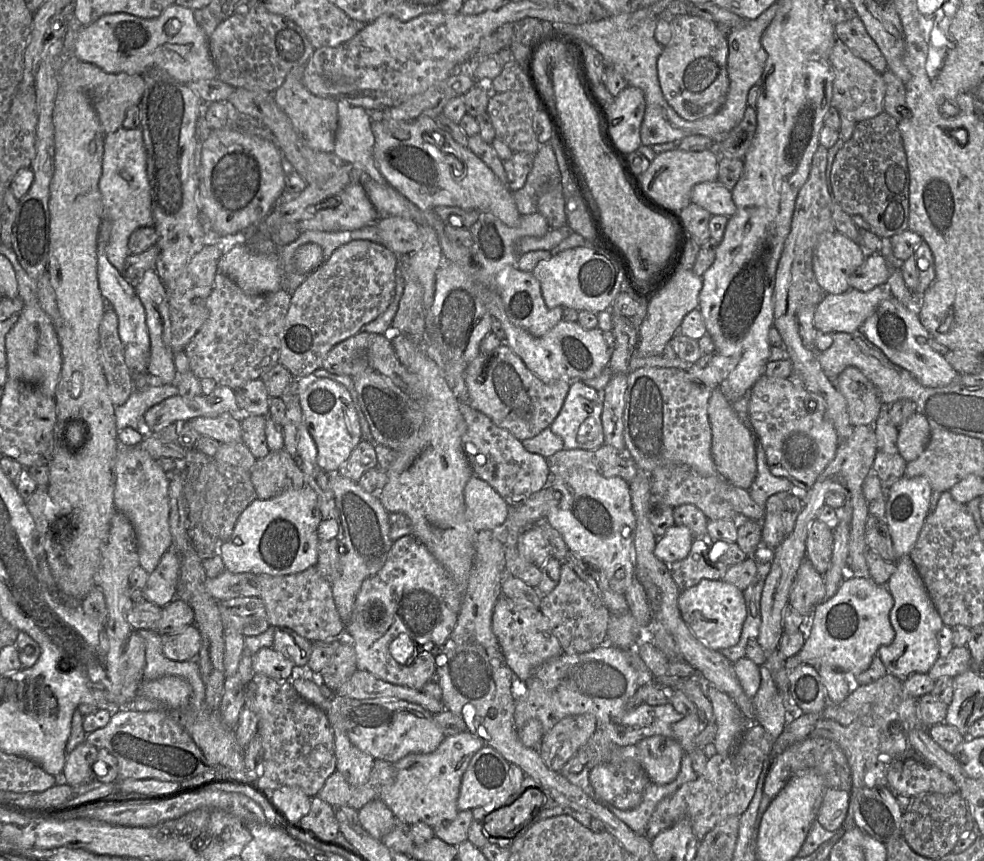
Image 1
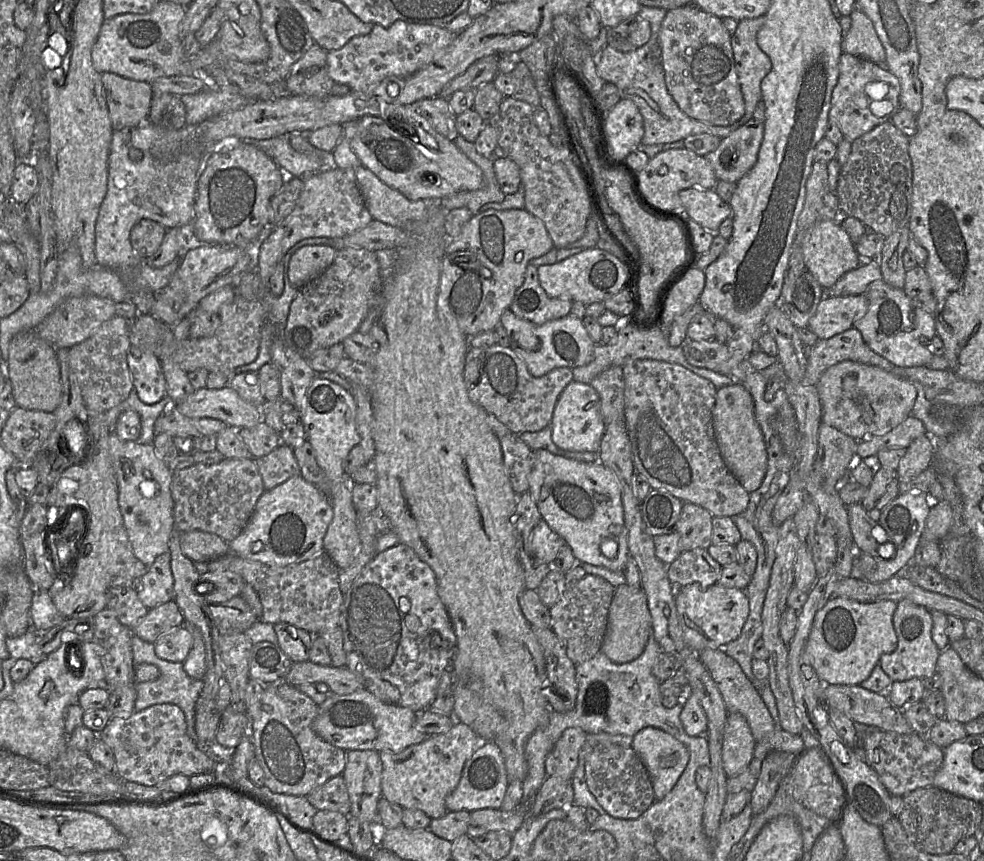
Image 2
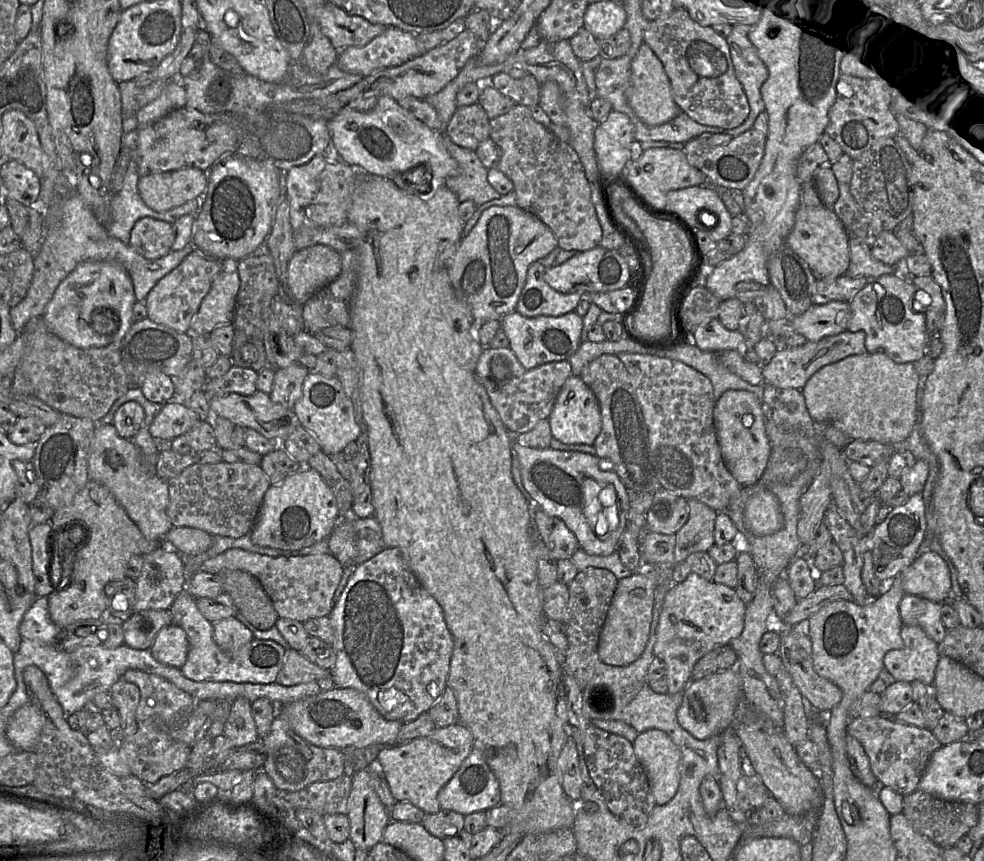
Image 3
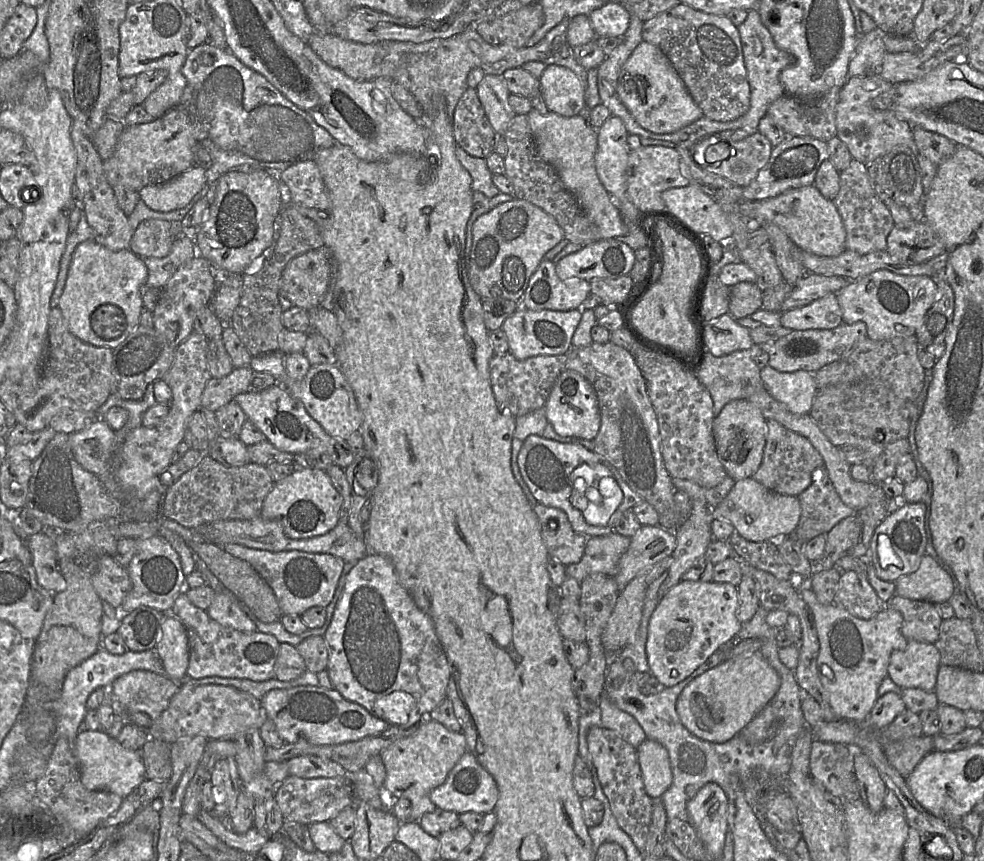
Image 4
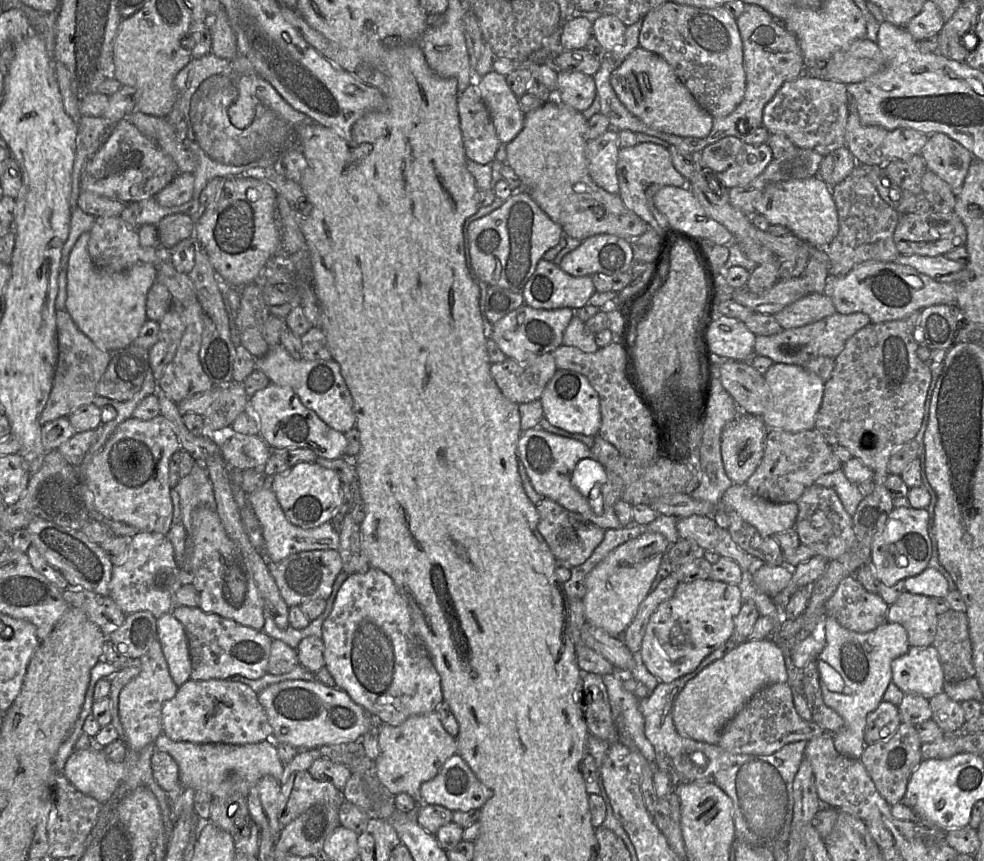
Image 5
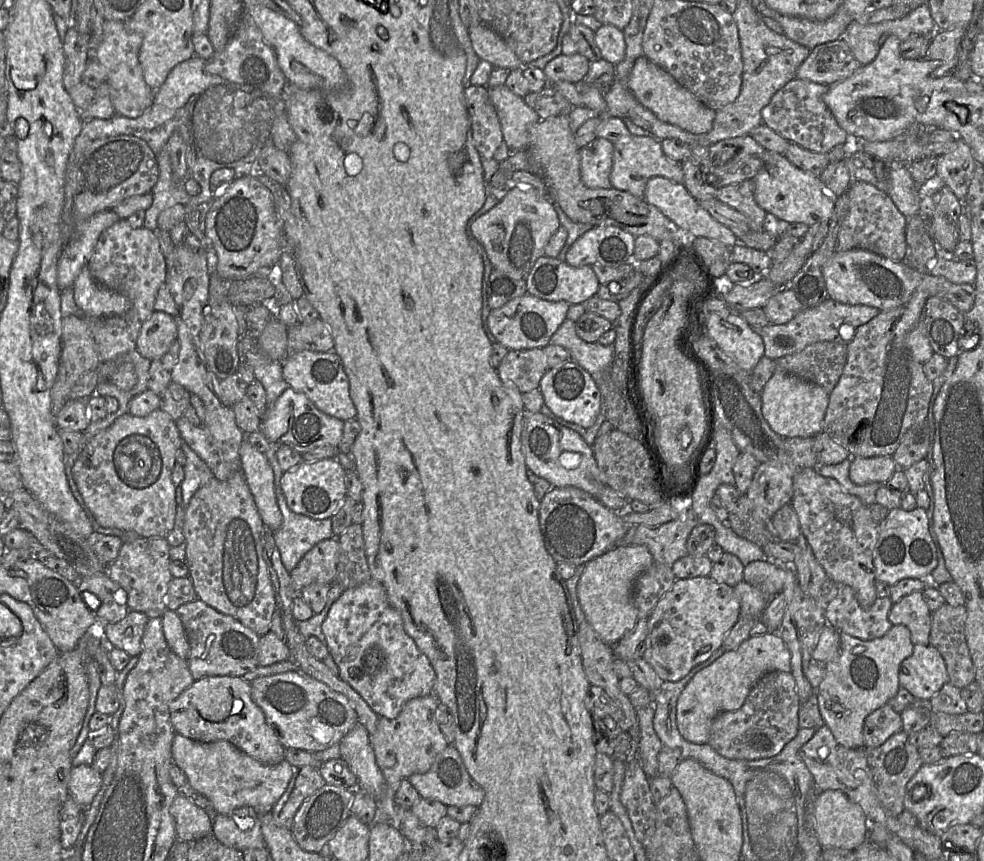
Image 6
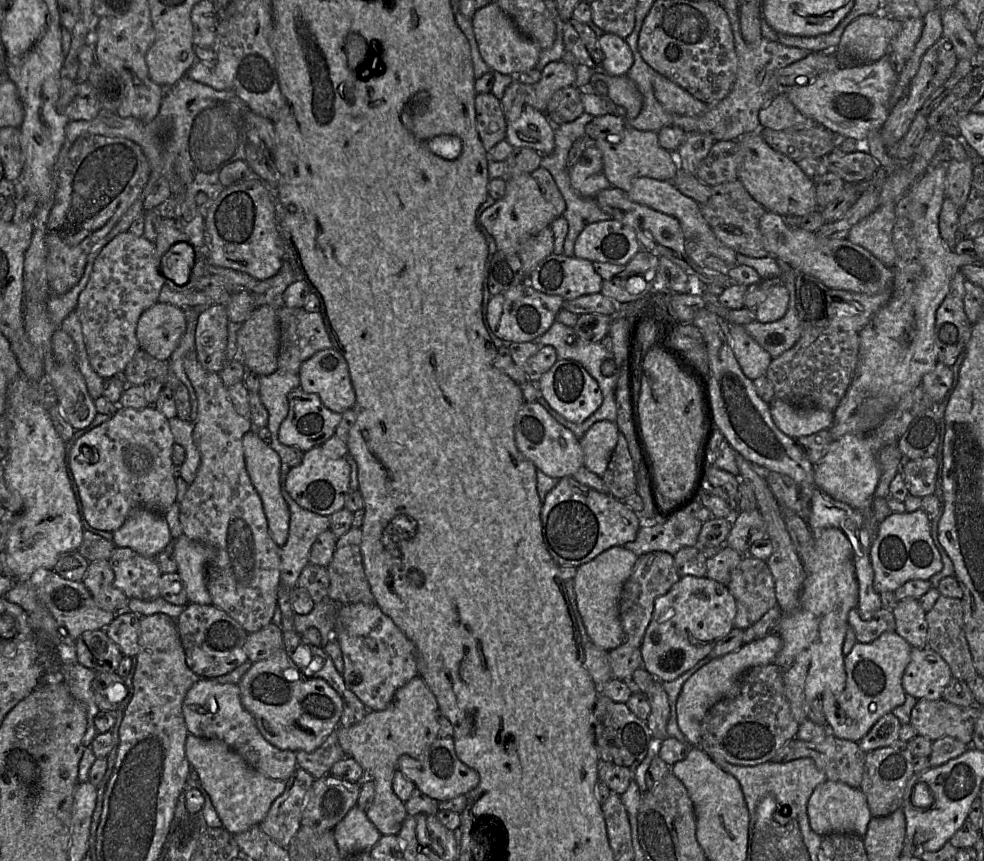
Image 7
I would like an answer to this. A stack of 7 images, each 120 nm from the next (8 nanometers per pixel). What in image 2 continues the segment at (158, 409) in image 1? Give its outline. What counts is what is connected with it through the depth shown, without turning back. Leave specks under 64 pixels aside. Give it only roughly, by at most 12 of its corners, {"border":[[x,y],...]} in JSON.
{"border":[[230,387],[197,389],[175,408],[236,429],[263,421],[261,407]]}

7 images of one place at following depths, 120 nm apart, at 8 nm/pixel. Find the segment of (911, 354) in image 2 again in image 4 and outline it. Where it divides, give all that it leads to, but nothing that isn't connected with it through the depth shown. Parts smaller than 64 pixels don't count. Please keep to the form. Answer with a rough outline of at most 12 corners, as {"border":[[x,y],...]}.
{"border":[[878,270],[836,293],[867,337],[916,335],[933,278]]}

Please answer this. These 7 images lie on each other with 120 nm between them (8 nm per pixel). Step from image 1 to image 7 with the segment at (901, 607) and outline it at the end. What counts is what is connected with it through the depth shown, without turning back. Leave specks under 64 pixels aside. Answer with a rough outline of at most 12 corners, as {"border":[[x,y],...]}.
{"border":[[913,648],[906,694],[941,700],[952,678],[931,648]]}

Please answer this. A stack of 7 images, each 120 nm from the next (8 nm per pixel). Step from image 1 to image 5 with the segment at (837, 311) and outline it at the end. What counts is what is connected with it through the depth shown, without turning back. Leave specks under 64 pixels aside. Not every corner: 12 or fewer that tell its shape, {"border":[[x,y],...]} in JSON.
{"border":[[810,293],[773,316],[783,329],[836,312],[829,295]]}

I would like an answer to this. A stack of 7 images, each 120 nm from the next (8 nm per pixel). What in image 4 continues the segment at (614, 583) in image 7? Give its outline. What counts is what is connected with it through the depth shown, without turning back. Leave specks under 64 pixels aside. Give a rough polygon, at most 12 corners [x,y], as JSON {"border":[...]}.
{"border":[[641,526],[614,577],[619,592],[643,570],[671,556],[674,532]]}

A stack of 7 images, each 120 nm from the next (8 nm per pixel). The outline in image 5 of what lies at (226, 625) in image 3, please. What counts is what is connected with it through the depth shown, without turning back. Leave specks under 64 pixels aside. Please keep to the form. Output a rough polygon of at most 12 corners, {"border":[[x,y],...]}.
{"border":[[215,508],[193,510],[199,607],[262,630],[264,605]]}

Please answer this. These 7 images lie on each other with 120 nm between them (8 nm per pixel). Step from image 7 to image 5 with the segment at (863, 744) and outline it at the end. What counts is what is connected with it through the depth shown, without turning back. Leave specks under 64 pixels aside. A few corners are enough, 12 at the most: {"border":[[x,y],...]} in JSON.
{"border":[[882,701],[867,717],[866,745],[890,739],[899,707]]}

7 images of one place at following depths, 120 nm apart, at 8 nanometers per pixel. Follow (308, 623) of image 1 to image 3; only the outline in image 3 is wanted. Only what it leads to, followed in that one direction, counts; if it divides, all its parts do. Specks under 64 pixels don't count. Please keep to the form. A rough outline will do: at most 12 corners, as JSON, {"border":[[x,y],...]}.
{"border":[[233,548],[204,561],[243,570],[280,618],[330,615],[344,567],[331,553],[271,557]]}

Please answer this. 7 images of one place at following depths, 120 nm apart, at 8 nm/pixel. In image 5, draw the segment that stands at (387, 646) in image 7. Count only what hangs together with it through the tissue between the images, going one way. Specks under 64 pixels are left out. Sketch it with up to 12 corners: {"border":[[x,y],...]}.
{"border":[[352,574],[322,625],[335,686],[378,723],[443,702],[392,578]]}

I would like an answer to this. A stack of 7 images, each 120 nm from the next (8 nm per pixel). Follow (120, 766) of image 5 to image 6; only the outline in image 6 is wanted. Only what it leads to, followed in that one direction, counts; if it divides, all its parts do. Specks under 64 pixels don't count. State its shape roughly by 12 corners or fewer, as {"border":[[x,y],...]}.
{"border":[[82,764],[70,771],[69,796],[90,806],[102,783],[102,773]]}

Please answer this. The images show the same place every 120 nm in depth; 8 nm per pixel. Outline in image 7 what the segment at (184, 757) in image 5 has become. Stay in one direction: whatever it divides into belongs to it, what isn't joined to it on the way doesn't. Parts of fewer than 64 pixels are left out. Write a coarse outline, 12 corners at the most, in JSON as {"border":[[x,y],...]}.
{"border":[[188,734],[185,754],[222,827],[265,819],[286,780],[221,740]]}

